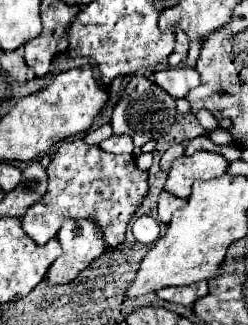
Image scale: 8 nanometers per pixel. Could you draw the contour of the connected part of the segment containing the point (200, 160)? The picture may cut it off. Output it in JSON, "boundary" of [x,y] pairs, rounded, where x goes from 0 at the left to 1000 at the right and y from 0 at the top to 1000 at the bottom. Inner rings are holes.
{"boundary":[[[794,468],[778,480],[730,480],[698,498],[673,535],[665,585],[714,609],[754,609],[786,554],[883,548],[915,529],[923,498],[867,468]]]}

